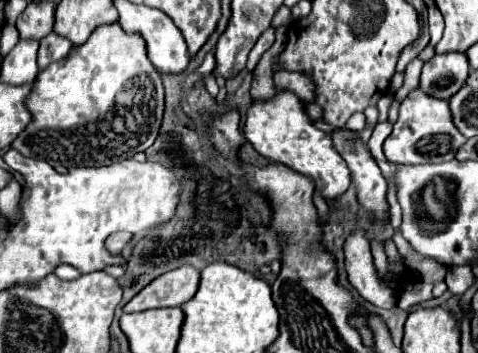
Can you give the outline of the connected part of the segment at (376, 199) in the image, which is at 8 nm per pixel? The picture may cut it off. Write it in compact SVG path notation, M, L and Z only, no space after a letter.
M341 129L333 133L333 145L341 153L341 157L347 161L347 167L351 169L351 179L357 187L357 199L359 203L373 211L377 221L385 223L389 203L387 203L387 183L371 157L367 145L361 141L361 137L349 129Z

